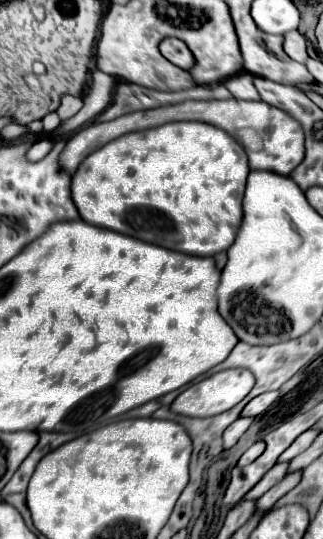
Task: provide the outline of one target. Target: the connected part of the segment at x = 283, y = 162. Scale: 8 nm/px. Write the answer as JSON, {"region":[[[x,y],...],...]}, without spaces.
{"region":[[[227,99],[227,101],[183,101],[177,105],[165,105],[165,107],[155,107],[147,111],[135,111],[121,115],[113,121],[107,123],[93,123],[85,129],[81,129],[75,137],[67,141],[65,151],[61,153],[61,165],[69,173],[75,173],[79,163],[89,157],[93,151],[101,149],[105,143],[131,133],[131,131],[141,131],[141,129],[151,129],[159,127],[171,121],[203,121],[209,125],[215,125],[223,131],[227,131],[237,143],[243,145],[247,157],[249,157],[249,167],[253,171],[271,171],[277,175],[289,175],[305,157],[305,135],[301,125],[287,115],[285,111],[271,107],[263,101],[239,101],[239,99]]]}

